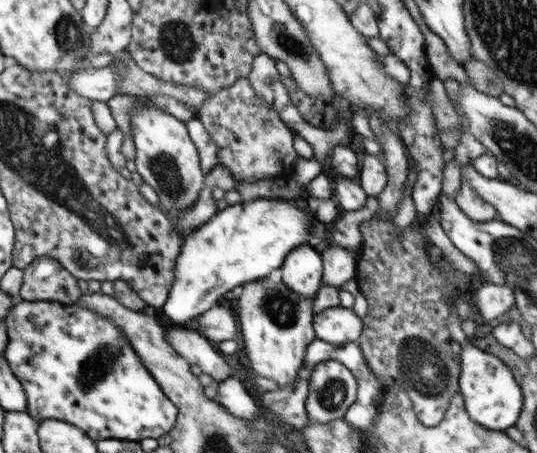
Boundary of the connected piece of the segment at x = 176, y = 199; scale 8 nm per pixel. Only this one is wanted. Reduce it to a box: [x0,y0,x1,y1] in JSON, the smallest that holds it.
[132,106,205,216]

